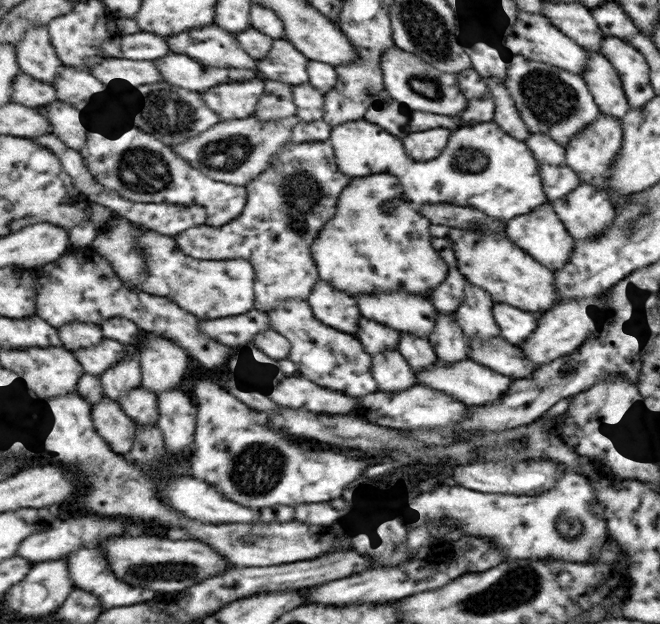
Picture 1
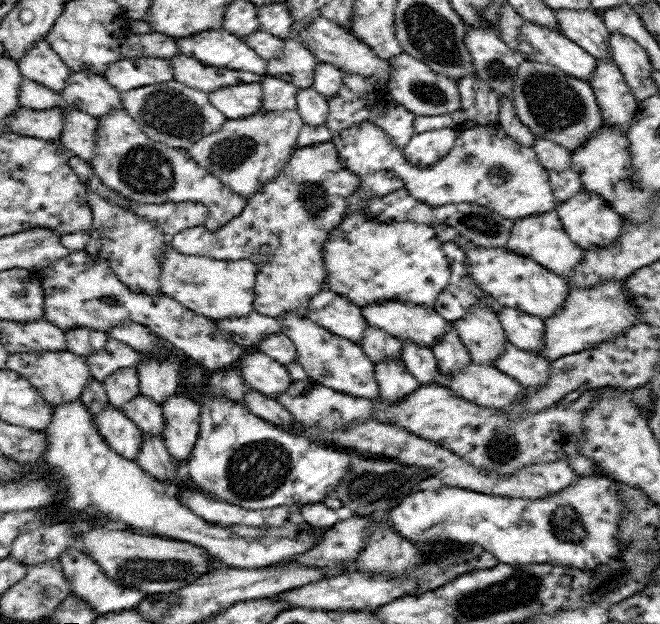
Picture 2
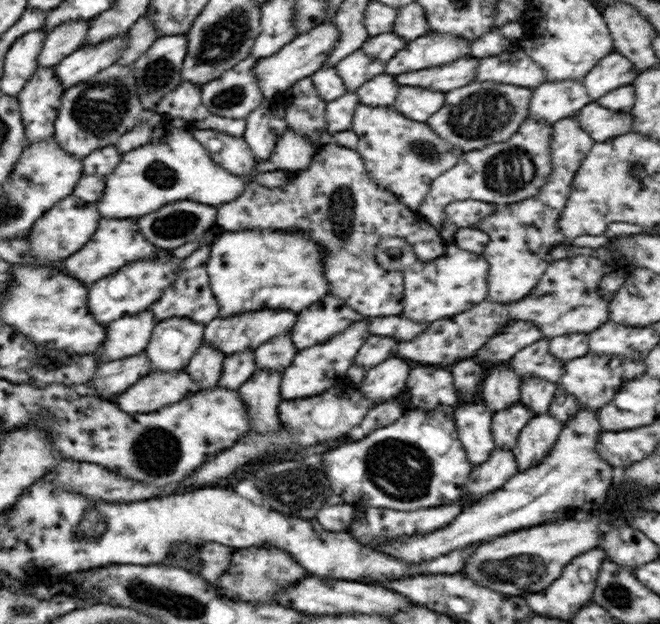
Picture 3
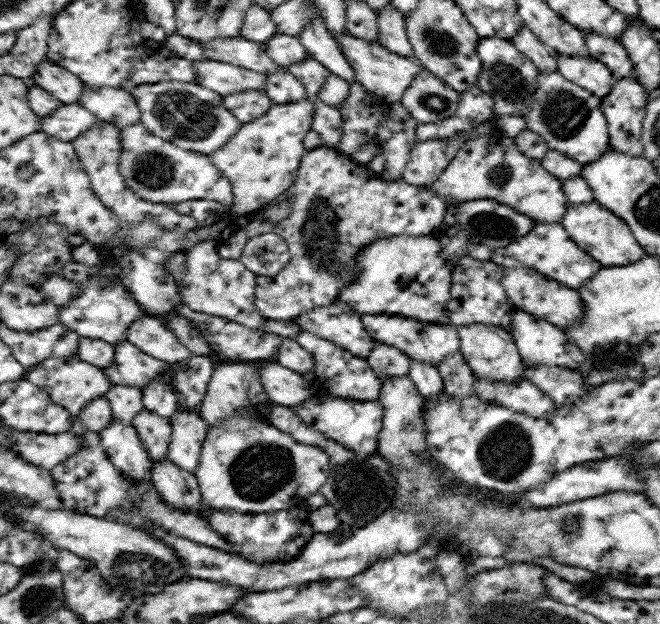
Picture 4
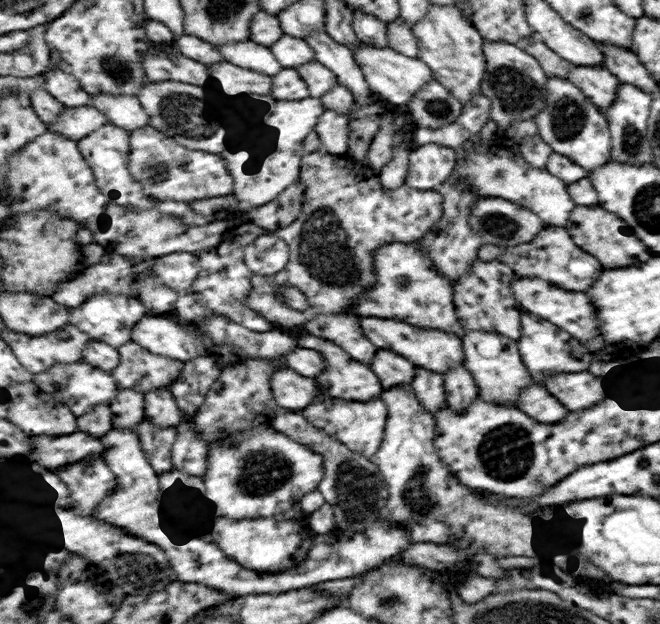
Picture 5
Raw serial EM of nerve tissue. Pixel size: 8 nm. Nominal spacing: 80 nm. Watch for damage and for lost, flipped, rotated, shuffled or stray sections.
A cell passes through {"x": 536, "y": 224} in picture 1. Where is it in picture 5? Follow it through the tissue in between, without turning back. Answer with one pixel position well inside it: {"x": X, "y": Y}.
{"x": 553, "y": 257}

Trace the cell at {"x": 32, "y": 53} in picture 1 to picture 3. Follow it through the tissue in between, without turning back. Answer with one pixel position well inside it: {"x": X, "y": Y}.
{"x": 612, "y": 71}

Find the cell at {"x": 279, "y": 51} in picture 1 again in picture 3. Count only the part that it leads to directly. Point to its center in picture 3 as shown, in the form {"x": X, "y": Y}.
{"x": 357, "y": 69}

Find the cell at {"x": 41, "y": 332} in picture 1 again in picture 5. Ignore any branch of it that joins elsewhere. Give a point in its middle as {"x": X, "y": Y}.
{"x": 67, "y": 345}

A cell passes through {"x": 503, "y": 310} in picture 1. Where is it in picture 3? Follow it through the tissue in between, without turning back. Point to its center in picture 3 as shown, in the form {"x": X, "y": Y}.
{"x": 126, "y": 337}

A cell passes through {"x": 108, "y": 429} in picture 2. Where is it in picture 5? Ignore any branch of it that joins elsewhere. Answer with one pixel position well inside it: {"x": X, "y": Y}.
{"x": 136, "y": 508}

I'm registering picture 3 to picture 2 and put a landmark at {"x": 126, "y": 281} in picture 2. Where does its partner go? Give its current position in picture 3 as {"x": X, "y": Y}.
{"x": 533, "y": 281}

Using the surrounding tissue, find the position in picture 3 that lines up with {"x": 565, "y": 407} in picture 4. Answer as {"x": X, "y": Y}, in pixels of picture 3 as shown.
{"x": 94, "y": 407}

